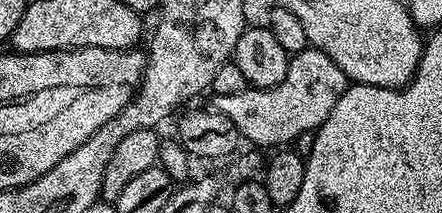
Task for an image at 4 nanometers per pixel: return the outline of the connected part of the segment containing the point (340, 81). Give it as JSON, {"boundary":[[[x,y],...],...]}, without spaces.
{"boundary":[[[309,46],[307,51],[299,51],[297,55],[289,58],[286,77],[282,77],[282,81],[278,81],[278,85],[273,87],[247,87],[242,93],[226,93],[225,95],[215,96],[214,109],[218,113],[222,113],[222,117],[230,117],[233,125],[240,130],[241,136],[247,142],[248,139],[252,142],[249,144],[260,149],[265,149],[264,147],[280,149],[285,145],[295,144],[292,142],[299,135],[306,134],[305,136],[307,136],[309,133],[315,132],[316,128],[322,126],[326,117],[330,117],[330,109],[334,109],[338,97],[342,97],[344,88],[349,86],[349,83],[350,80],[342,73],[342,69],[338,65],[334,65],[334,61],[330,61],[330,57],[326,57],[326,53],[322,53],[314,46]]]}

